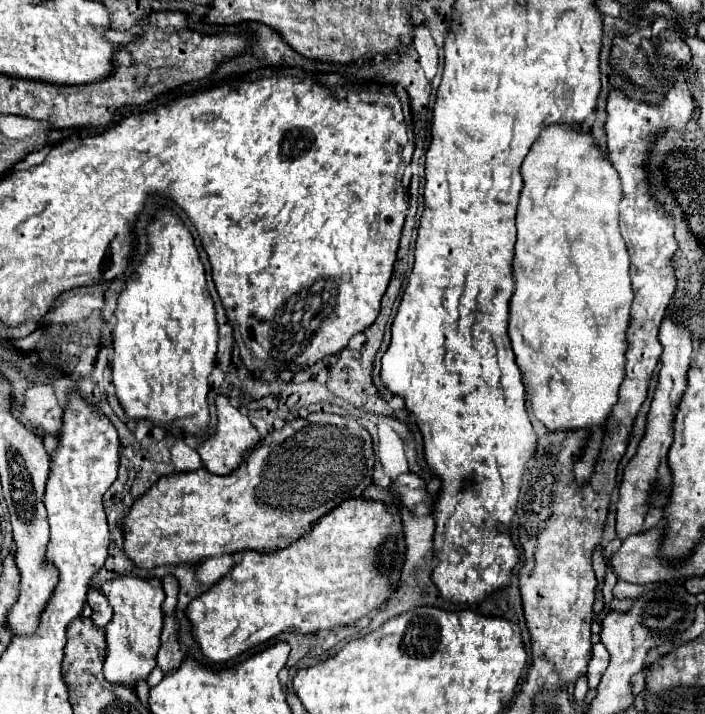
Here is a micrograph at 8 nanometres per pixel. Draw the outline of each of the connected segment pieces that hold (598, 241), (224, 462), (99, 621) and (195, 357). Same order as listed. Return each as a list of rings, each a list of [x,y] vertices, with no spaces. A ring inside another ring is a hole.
[[[552,124],[546,126],[540,132],[540,138],[532,144],[528,156],[522,162],[522,180],[524,188],[520,192],[518,202],[518,216],[516,216],[516,228],[518,228],[518,240],[516,240],[516,256],[514,256],[514,282],[516,290],[510,298],[510,326],[508,334],[512,340],[512,350],[516,354],[516,364],[522,370],[528,386],[530,386],[530,400],[534,416],[548,428],[548,430],[578,430],[588,428],[592,430],[592,438],[588,440],[588,446],[584,450],[584,458],[574,466],[574,474],[578,482],[588,482],[592,476],[592,468],[596,462],[596,450],[600,448],[600,438],[604,436],[604,422],[612,410],[612,406],[618,402],[618,388],[624,380],[624,352],[626,352],[626,328],[630,320],[630,304],[632,304],[632,284],[630,284],[630,260],[628,250],[624,244],[624,238],[620,236],[618,228],[618,204],[622,198],[622,182],[616,174],[616,168],[608,162],[608,156],[596,146],[596,140],[590,130],[584,126],[572,126],[572,124]]]
[[[218,396],[216,398],[216,412],[218,412],[216,432],[198,446],[198,454],[200,454],[202,464],[204,464],[204,468],[208,472],[224,476],[224,474],[230,474],[236,466],[242,464],[244,452],[250,450],[250,448],[254,448],[260,442],[260,434],[256,432],[256,428],[252,426],[252,422],[248,420],[246,414],[242,414],[238,408],[230,406],[230,402],[228,402],[226,396]]]
[[[90,588],[86,600],[88,600],[88,604],[90,604],[92,612],[94,612],[94,614],[92,614],[94,624],[100,626],[100,628],[104,628],[104,626],[112,620],[112,608],[110,608],[108,600],[106,600],[104,594],[102,594],[100,590],[96,590],[96,588]]]
[[[158,208],[146,228],[148,252],[118,296],[112,344],[112,378],[128,418],[148,418],[166,430],[200,434],[208,426],[208,376],[216,360],[218,324],[206,290],[194,238],[170,210]]]

